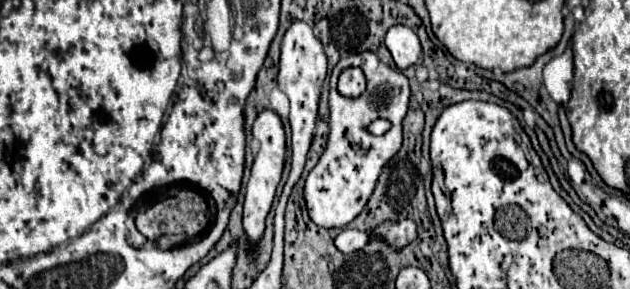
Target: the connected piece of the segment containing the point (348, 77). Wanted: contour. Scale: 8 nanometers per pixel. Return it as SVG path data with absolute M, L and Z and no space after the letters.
M359 67L353 69L345 69L339 75L339 83L337 83L337 91L347 97L347 99L355 99L365 91L365 79L363 79L363 71L359 71Z

